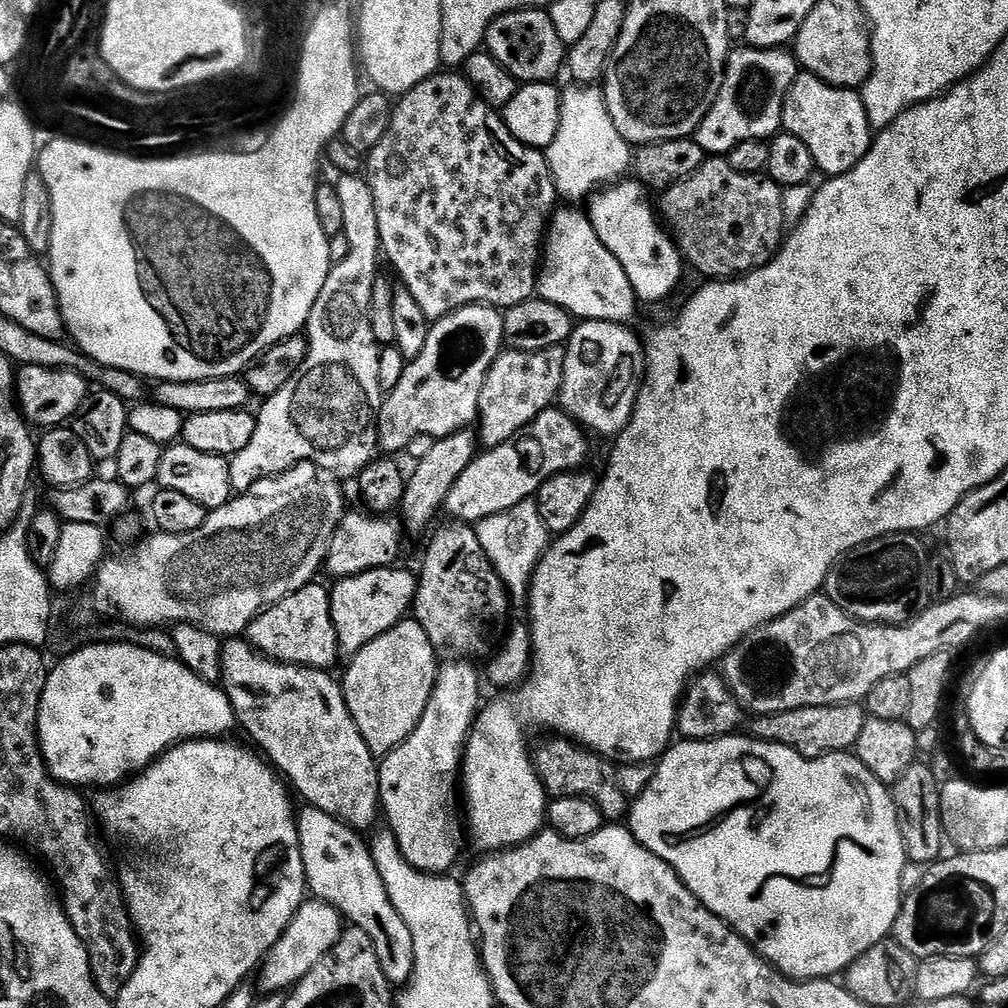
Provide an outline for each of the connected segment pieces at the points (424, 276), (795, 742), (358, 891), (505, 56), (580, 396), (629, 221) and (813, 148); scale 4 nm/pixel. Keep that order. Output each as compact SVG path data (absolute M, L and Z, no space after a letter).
M448 70L426 78L418 86L404 93L395 101L392 109L392 121L378 146L366 156L366 179L370 194L374 194L374 210L378 214L378 234L380 251L392 263L391 271L398 277L399 283L408 289L414 302L422 306L429 322L440 320L451 312L456 312L468 304L491 304L501 310L518 306L518 302L533 299L538 292L538 265L542 260L542 245L546 239L546 229L558 204L556 183L548 169L548 157L543 151L528 148L514 134L510 134L504 125L504 117L492 108L472 87L467 76Z
M860 702L827 704L756 716L747 721L746 728L753 740L765 740L782 746L790 746L798 754L813 760L835 752L848 752L855 749L858 738L862 735L862 726L866 726L868 717L865 705Z
M304 806L301 809L296 818L296 825L307 891L315 899L325 900L327 904L334 906L351 927L363 930L370 937L370 942L374 942L374 950L378 954L378 966L382 966L382 974L386 974L389 984L393 986L407 984L414 970L414 938L410 938L406 922L402 922L398 910L394 910L394 902L390 902L390 894L386 894L386 882L382 882L382 874L378 874L378 866L374 866L369 841L363 840L360 837L363 835L357 829L326 814L326 810L318 810L311 806Z
M522 8L497 16L488 27L486 51L520 82L551 81L566 64L566 45L554 31L554 22L550 22L547 11L538 8Z
M586 320L573 327L572 337L564 348L564 381L560 387L558 404L589 433L597 432L600 436L615 438L632 421L632 412L636 408L636 399L646 371L646 361L641 337L639 340L630 329L614 322Z
M624 178L597 191L586 204L588 220L594 226L602 246L606 246L606 250L618 258L640 302L666 299L686 273L684 257L680 255L676 241L662 227L657 209L653 201L652 204L648 201L647 195L649 193L639 180Z
M801 71L784 99L783 131L794 134L814 154L817 169L825 177L841 176L872 148L874 129L868 121L863 95L850 88L835 88L814 74Z

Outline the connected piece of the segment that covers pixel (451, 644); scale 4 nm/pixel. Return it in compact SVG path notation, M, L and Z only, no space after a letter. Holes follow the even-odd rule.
M448 522L445 528L438 528L431 533L432 541L424 552L424 565L418 568L414 618L426 630L437 650L445 648L456 658L487 657L493 651L492 628L488 624L476 624L476 619L499 606L502 597L500 576L492 564L486 563L482 542L478 542L473 525ZM483 576L488 583L485 596L484 588L479 584Z

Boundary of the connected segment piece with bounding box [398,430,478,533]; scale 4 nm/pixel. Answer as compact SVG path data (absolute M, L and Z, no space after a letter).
M465 430L436 438L431 451L428 451L425 457L416 460L416 469L407 473L404 497L398 509L401 515L404 514L402 524L409 533L410 531L427 533L433 527L432 519L442 512L450 490L454 490L454 482L462 478L462 470L466 470L466 466L470 466L470 462L476 459L477 455L477 433Z

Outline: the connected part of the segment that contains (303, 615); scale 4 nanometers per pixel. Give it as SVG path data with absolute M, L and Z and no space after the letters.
M313 582L271 604L265 612L260 612L252 619L246 639L257 652L283 664L331 669L331 664L340 656L340 647L330 614L329 589L323 588L320 582Z

